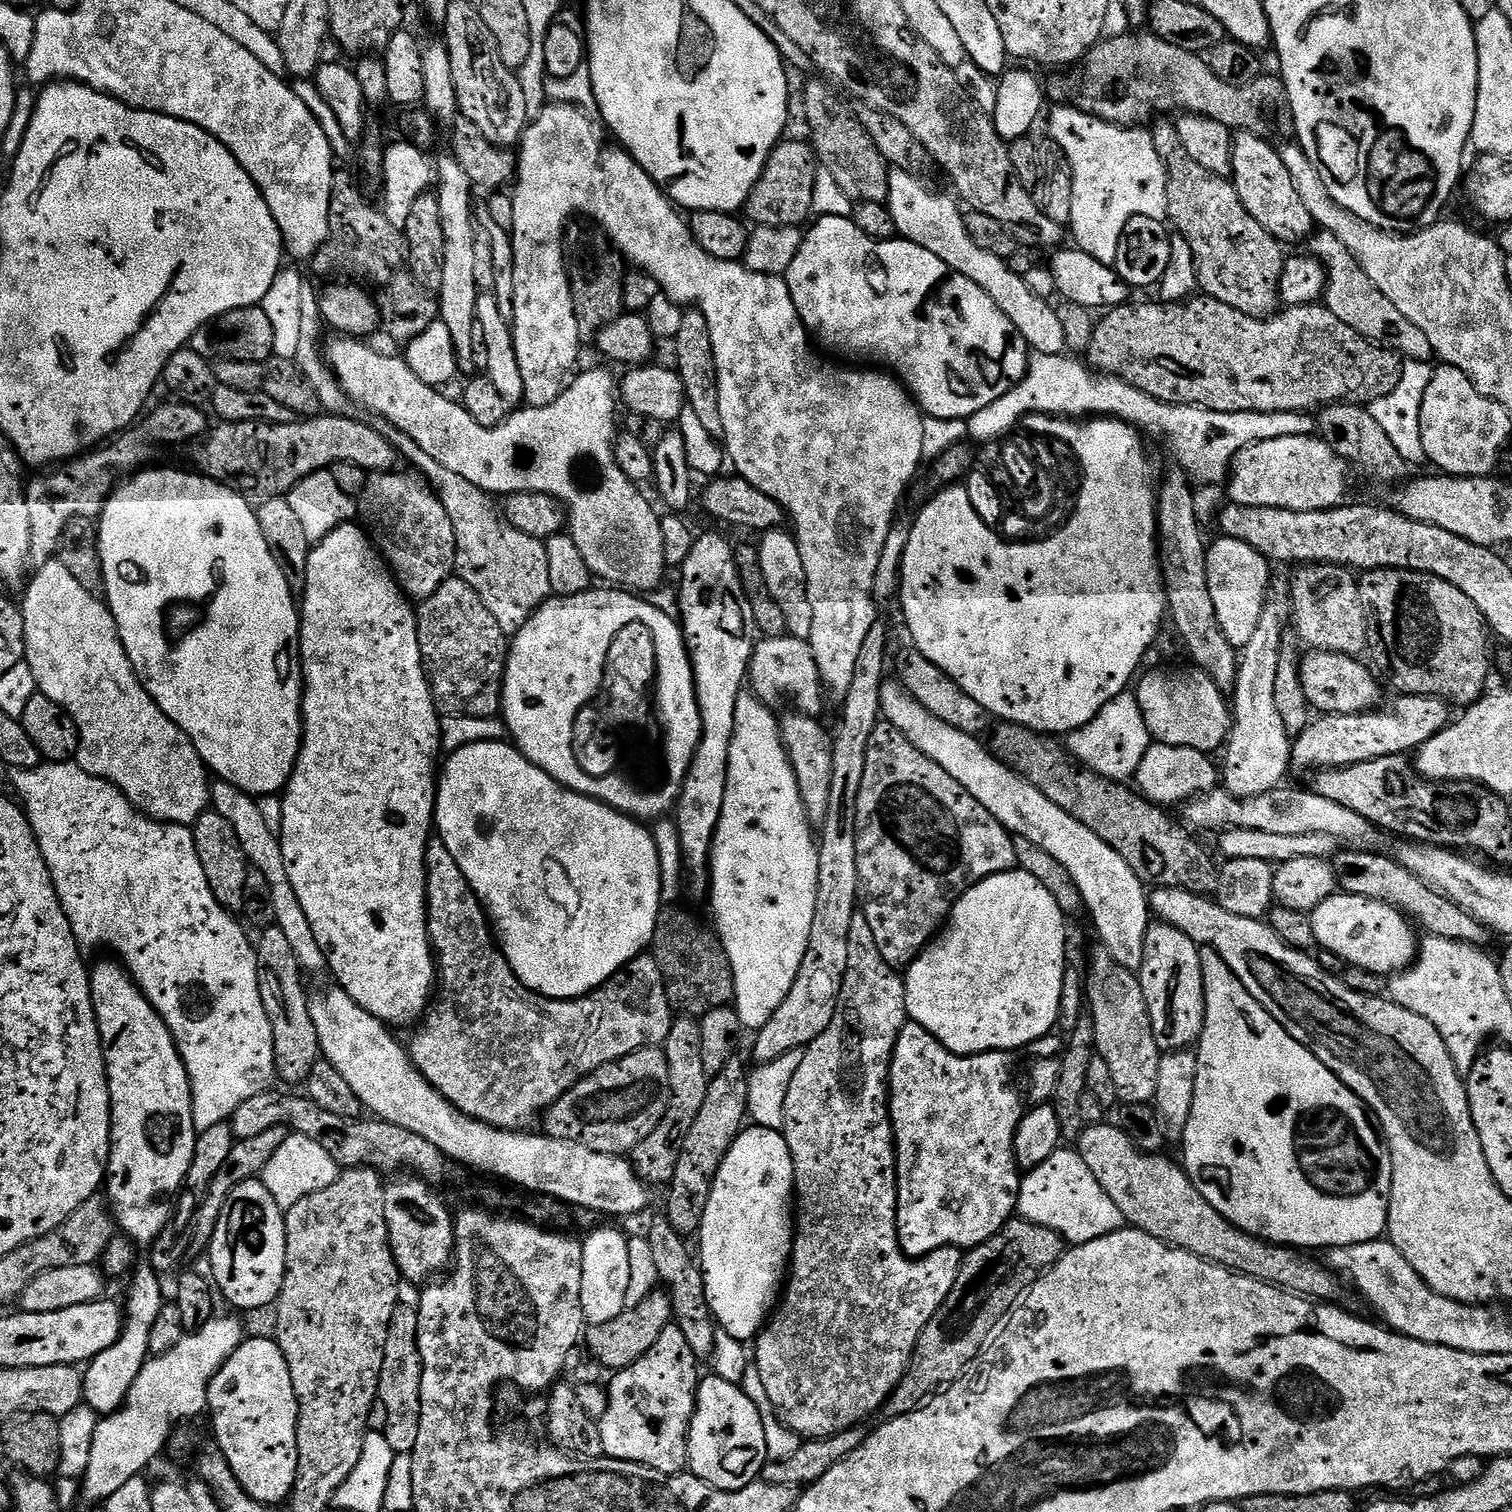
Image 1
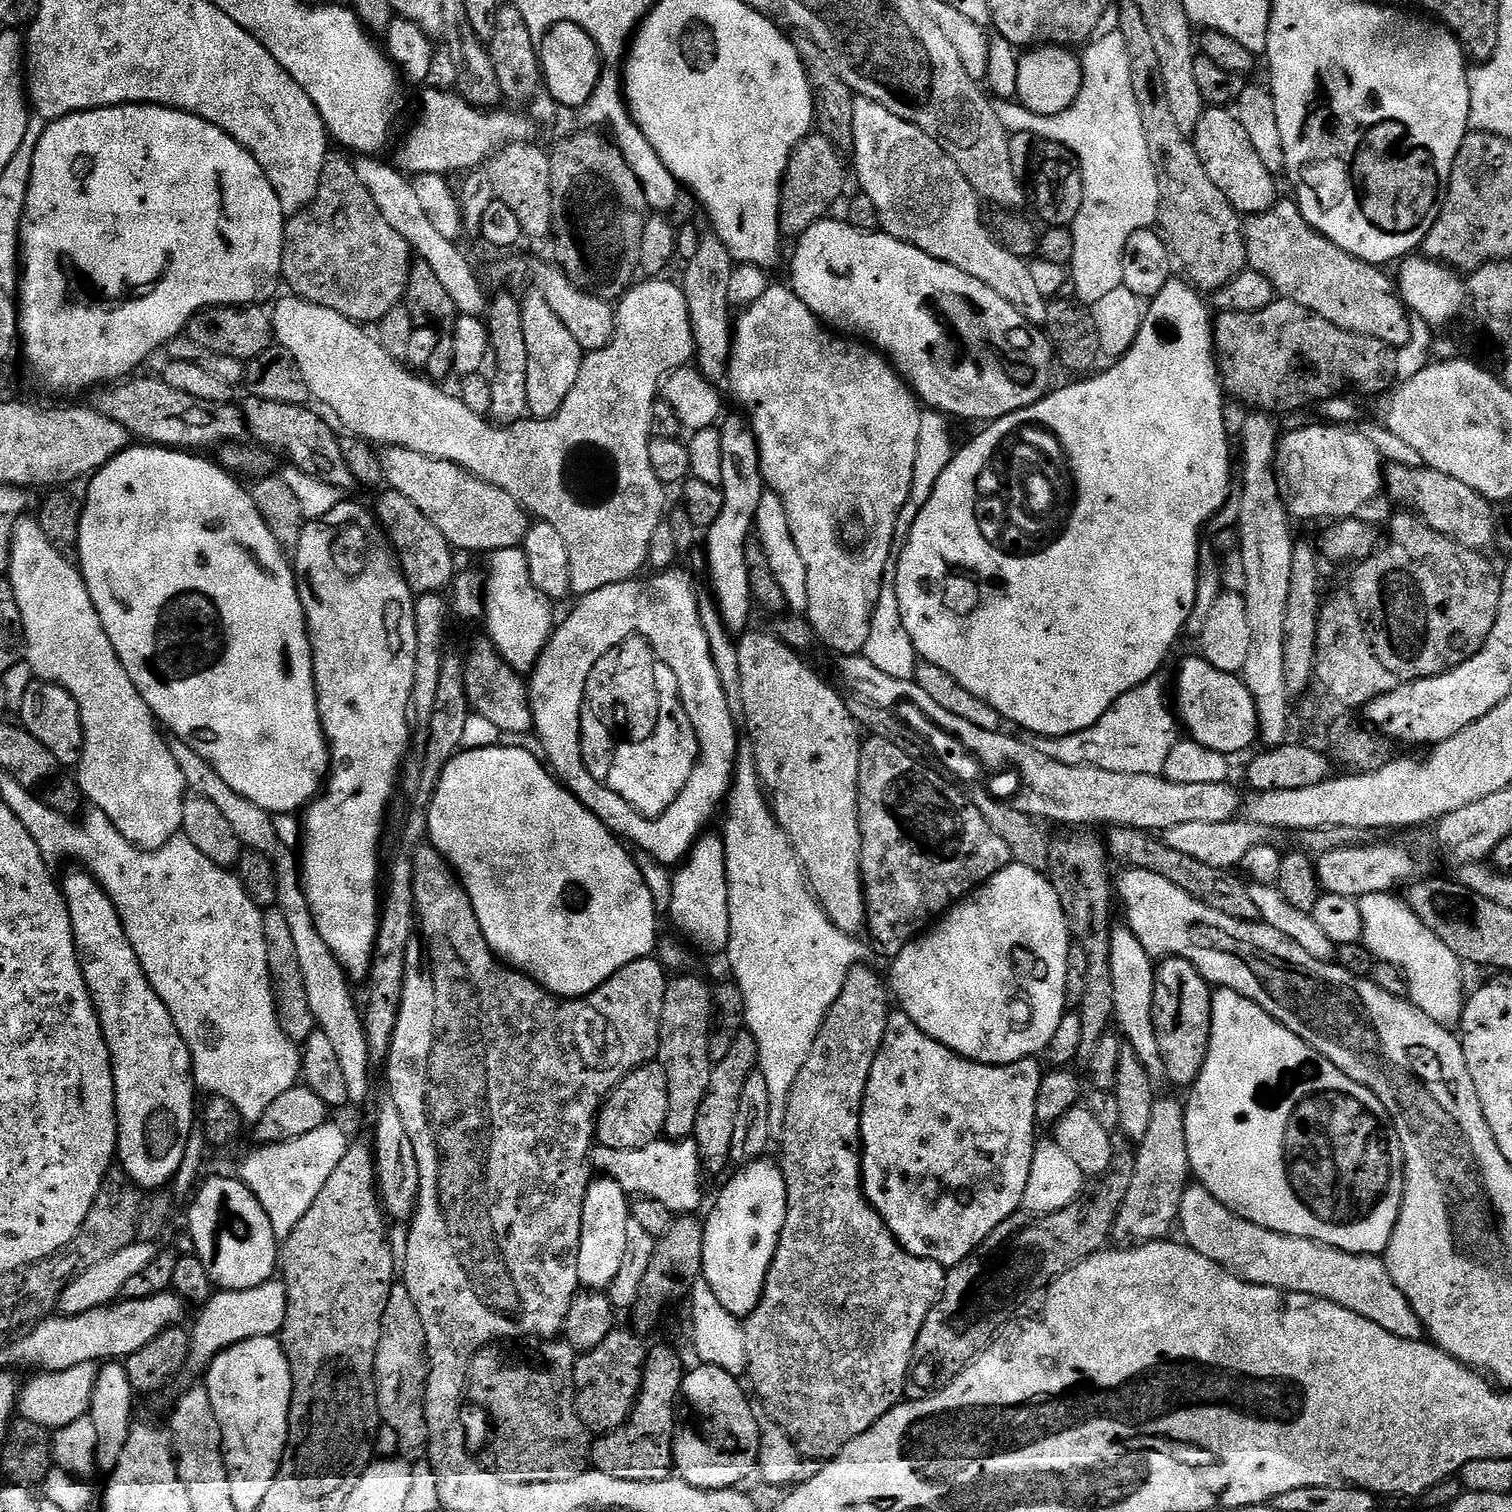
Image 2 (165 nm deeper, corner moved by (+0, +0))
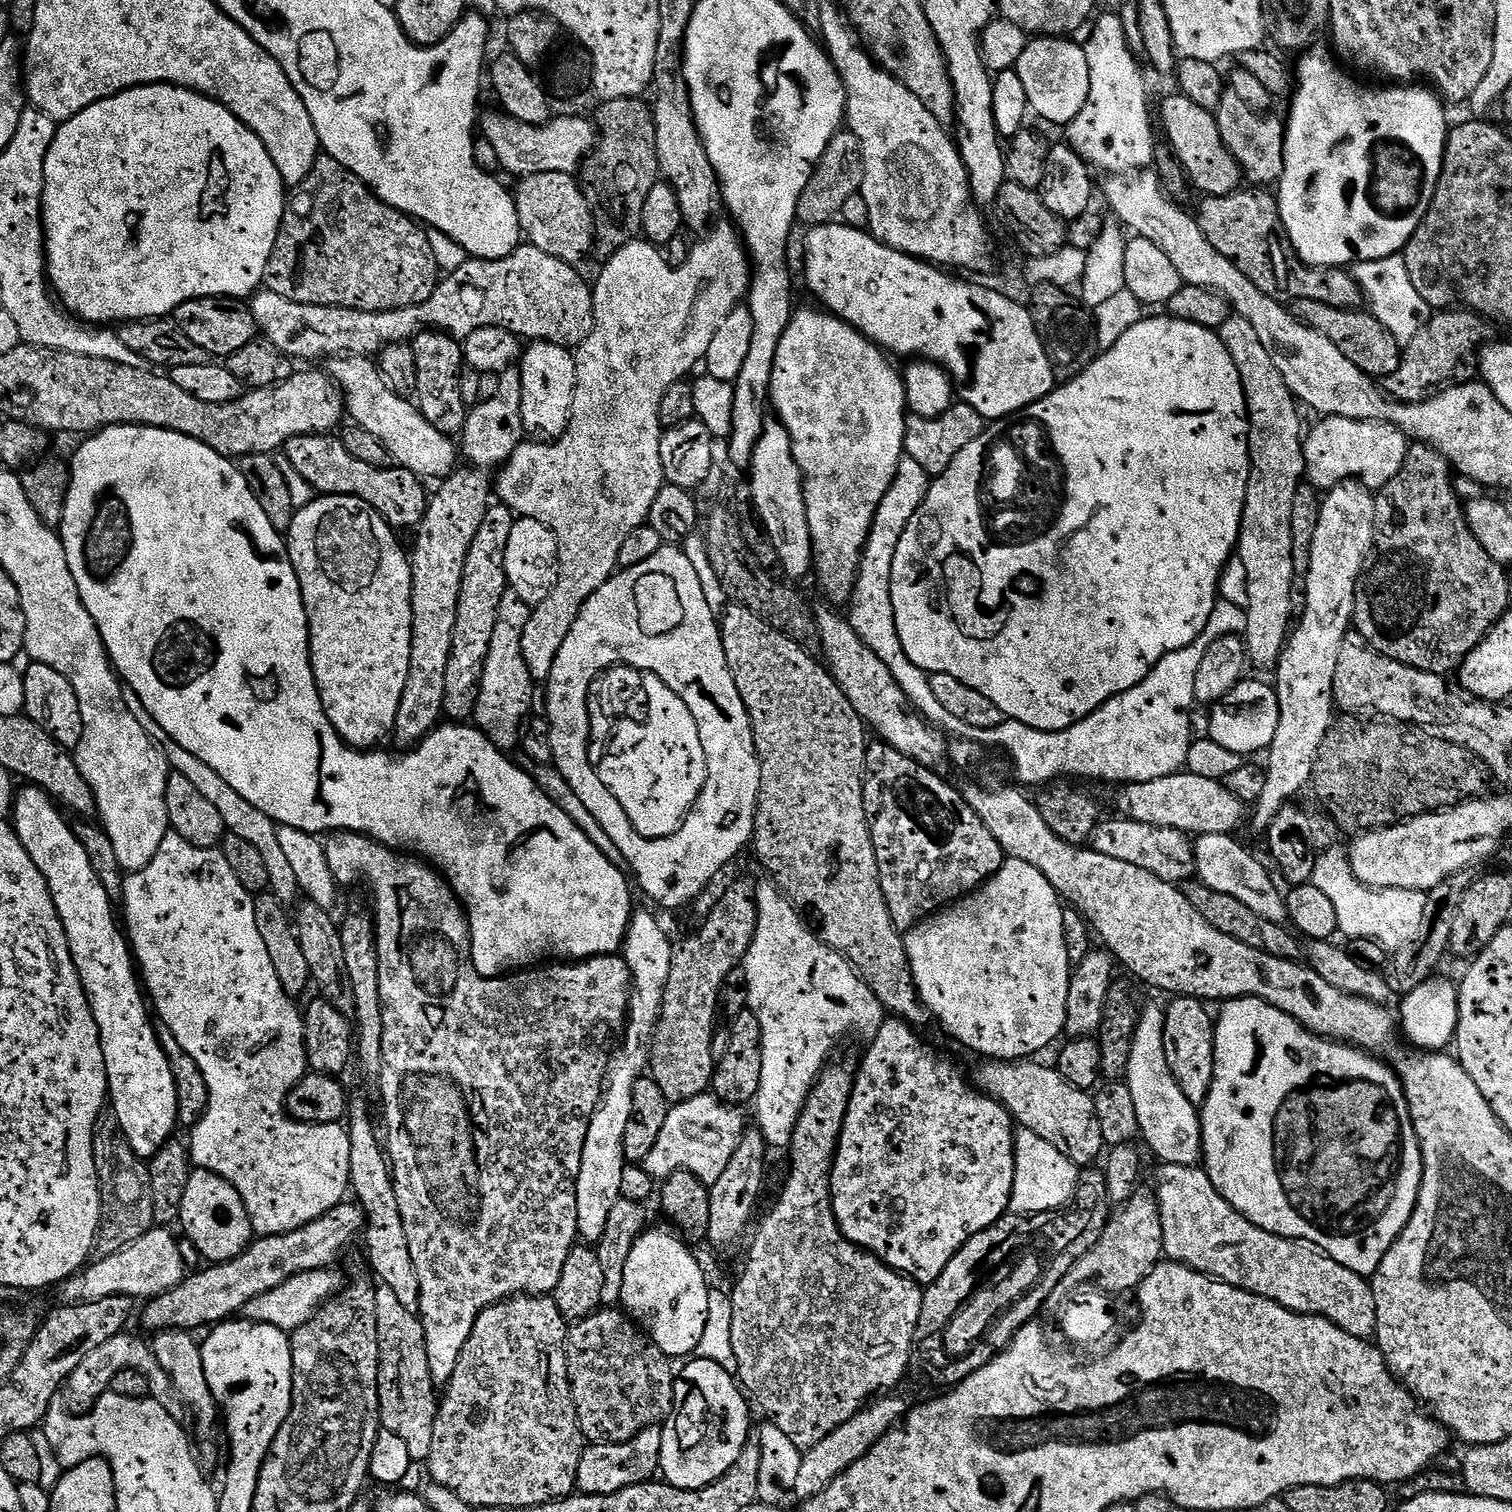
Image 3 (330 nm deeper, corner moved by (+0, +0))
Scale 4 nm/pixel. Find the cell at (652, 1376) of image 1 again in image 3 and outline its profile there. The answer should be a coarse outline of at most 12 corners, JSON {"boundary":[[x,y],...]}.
{"boundary":[[662,1431],[589,1443],[576,1488],[609,1496],[660,1471]]}

